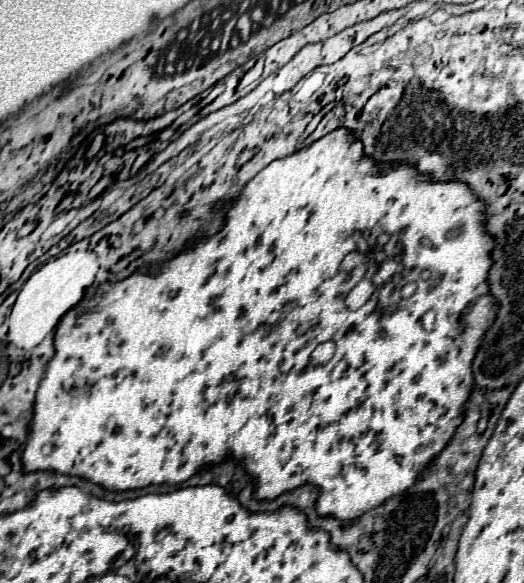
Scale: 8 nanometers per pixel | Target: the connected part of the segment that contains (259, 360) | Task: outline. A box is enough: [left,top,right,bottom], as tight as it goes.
[21,127,499,529]

